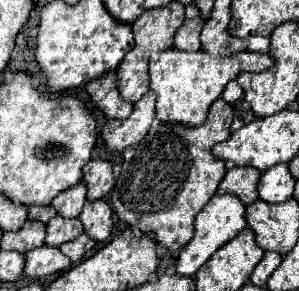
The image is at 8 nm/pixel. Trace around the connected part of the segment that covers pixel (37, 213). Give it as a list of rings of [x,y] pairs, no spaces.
[[[30,206],[28,210],[30,210],[28,214],[30,220],[40,220],[44,224],[48,224],[48,220],[56,216],[56,210],[52,206]]]

